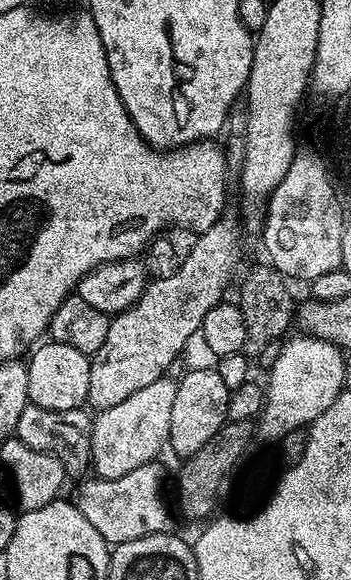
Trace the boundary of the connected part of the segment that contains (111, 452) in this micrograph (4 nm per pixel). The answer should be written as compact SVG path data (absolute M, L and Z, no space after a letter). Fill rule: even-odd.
M163 378L135 391L118 406L97 411L92 421L91 471L99 478L122 478L122 474L130 474L138 466L153 463L168 444L175 393L176 380Z

